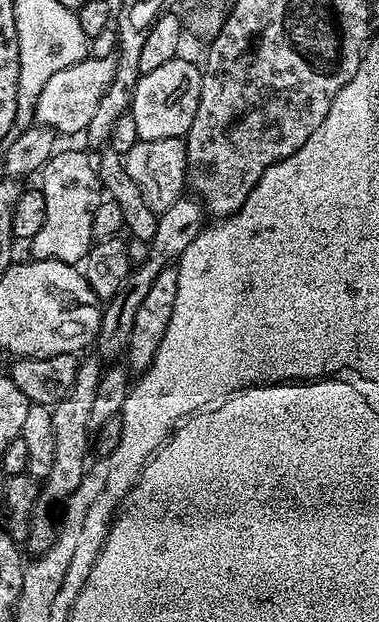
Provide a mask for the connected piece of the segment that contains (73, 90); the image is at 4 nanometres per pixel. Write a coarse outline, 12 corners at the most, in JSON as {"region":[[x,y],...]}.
{"region":[[113,56],[56,71],[37,124],[85,134],[116,75]]}

